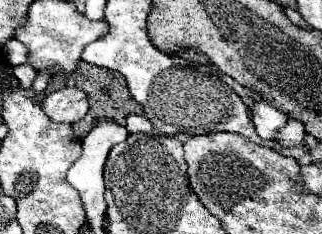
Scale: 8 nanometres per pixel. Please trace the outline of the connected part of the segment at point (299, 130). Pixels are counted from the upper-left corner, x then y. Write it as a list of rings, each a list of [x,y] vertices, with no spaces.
[[[289,118],[287,124],[283,128],[279,128],[279,132],[273,138],[279,146],[283,148],[297,148],[305,144],[305,126],[301,120]]]

